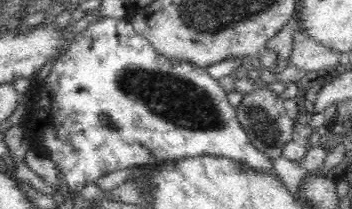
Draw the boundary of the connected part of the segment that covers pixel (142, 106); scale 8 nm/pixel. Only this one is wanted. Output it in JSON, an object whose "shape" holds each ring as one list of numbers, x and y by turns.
{"shape":[[99,18,94,23,89,24,83,31,73,36,73,39,74,41,66,48,66,51,56,61,53,62,53,66,45,79,43,79,41,83,37,84,35,88,32,86,29,89,29,91,33,91,35,89,35,100,31,100,30,93,26,95,26,100,27,102,30,102,30,105,28,107,26,107,25,105,25,115,23,116,23,118,25,119,25,125,22,125,24,136,29,145,29,149,33,149,35,153,42,154,53,162,53,165,57,171,57,178,62,183,65,182,69,191,71,191,72,193,79,193,79,191,82,190,86,185,93,184,97,179,99,179,99,177,107,175,108,173,113,173,113,171,119,171,119,169,139,167,139,165,153,166,157,163,163,163,163,161,167,161,167,159,183,159,183,157,197,157,197,155,219,155,221,157,230,157,231,159,236,159,237,161,242,161,243,163,246,163,249,167,252,167,253,169,262,169,267,173,272,173,271,161,269,160,269,156,266,153,259,151,257,148,255,148,255,146,253,146,253,144,251,144,251,142,249,141,249,136,247,136,247,133,245,133,245,130,243,130,243,126,241,126,241,123,239,123,239,121,237,120,236,109,233,108,233,105,231,105,231,103,229,103,229,99,227,99,227,92,224,91,223,88,221,88,221,85,219,85,217,80,213,79,213,77,209,75,205,68,200,68,194,66,190,62,179,61,178,59,171,60,161,55,161,53,157,52,151,46,151,43,145,37,142,37,139,33,137,33,137,31,135,31,133,25,131,25,131,23,128,22,125,18]]}

